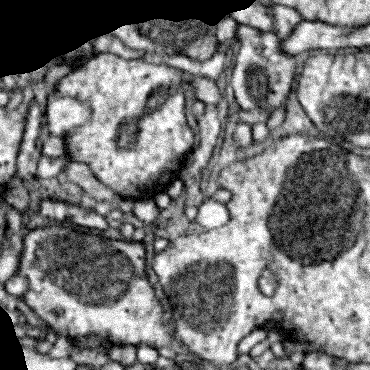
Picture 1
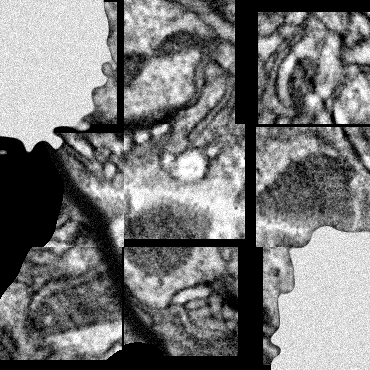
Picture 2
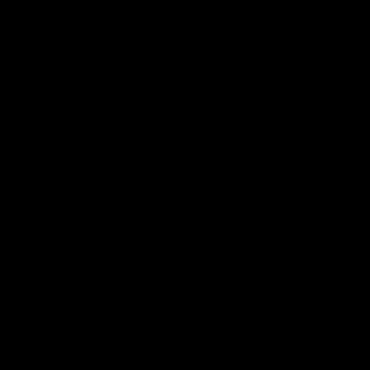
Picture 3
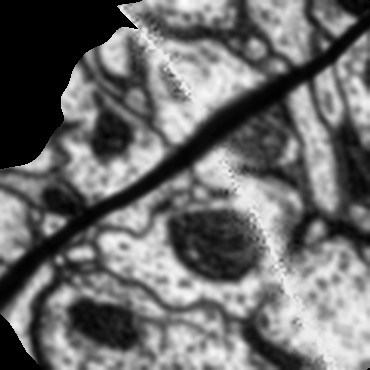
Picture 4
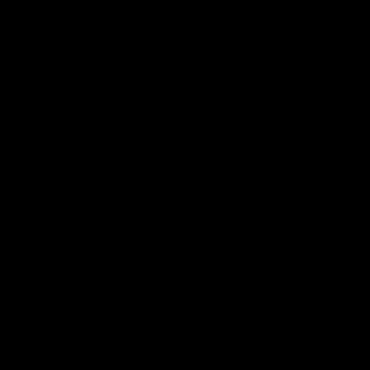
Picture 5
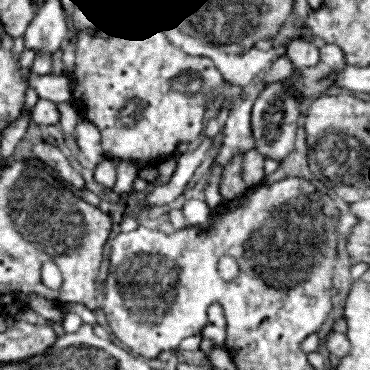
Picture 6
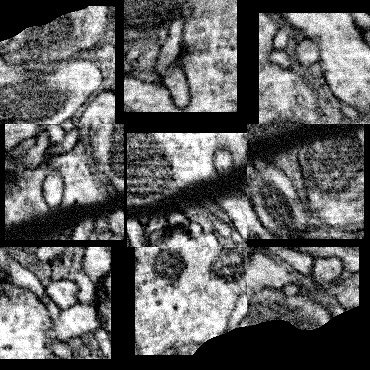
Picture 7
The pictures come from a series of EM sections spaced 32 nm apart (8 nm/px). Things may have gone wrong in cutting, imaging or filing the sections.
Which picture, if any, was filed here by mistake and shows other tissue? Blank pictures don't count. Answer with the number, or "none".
4

